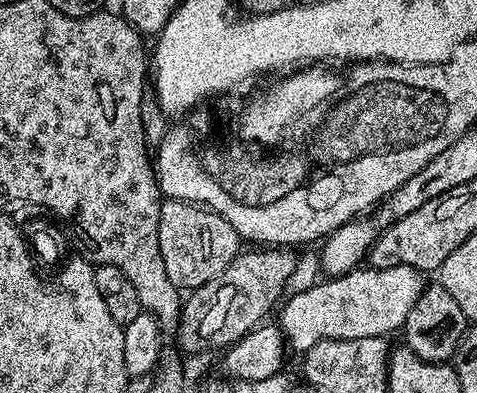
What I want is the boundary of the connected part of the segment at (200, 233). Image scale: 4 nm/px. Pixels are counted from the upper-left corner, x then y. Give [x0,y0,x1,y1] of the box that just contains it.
[158,199,240,289]

